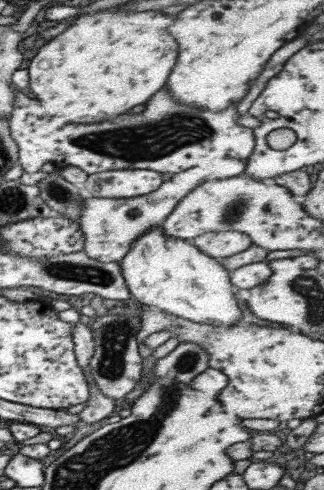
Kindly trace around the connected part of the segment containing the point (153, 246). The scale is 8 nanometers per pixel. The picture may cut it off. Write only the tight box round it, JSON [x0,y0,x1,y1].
[120,226,242,329]

